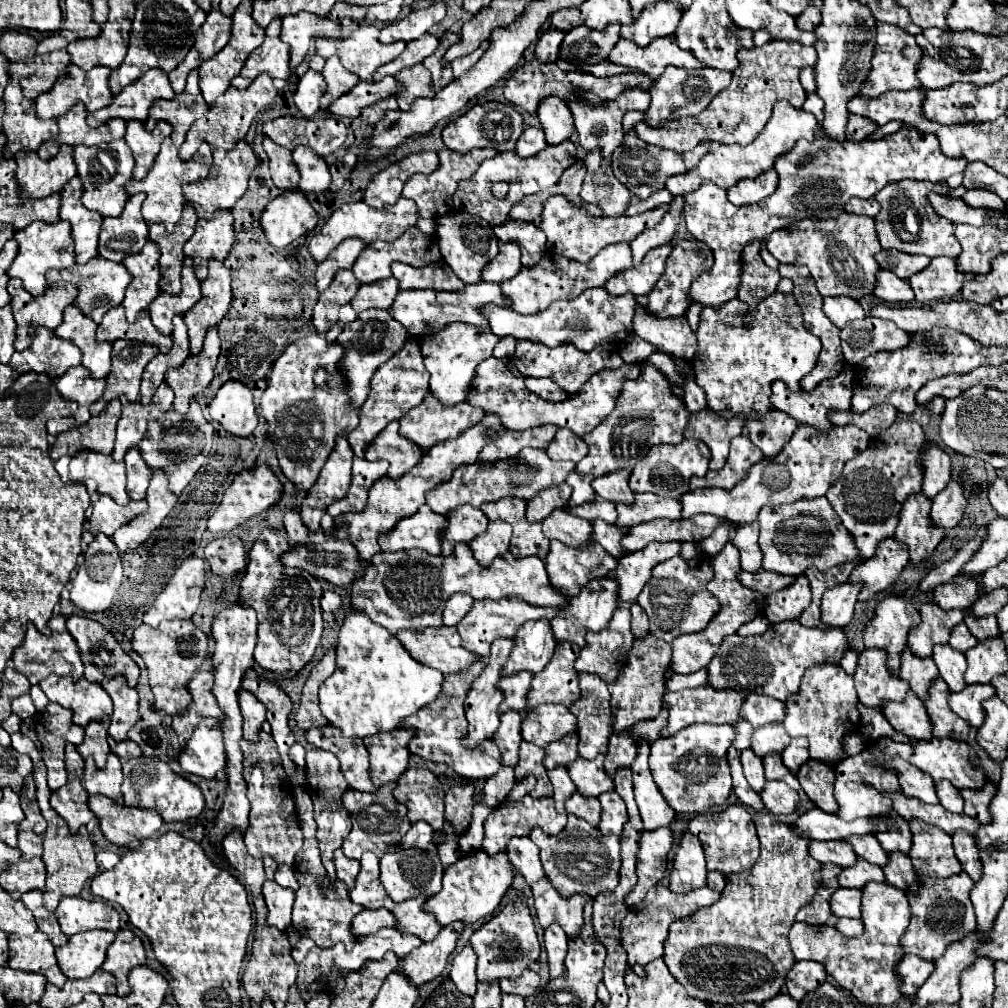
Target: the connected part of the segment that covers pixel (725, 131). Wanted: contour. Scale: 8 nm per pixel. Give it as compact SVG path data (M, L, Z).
M769 40L753 50L741 50L737 54L739 68L733 72L731 84L711 100L711 104L697 116L687 116L683 120L671 120L659 128L647 124L637 124L635 132L647 144L669 148L675 152L693 150L703 140L715 140L721 144L749 144L763 130L771 118L773 104L779 98L787 98L795 108L801 108L807 94L799 82L799 72L805 66L817 62L817 52L813 46L803 46L793 40Z

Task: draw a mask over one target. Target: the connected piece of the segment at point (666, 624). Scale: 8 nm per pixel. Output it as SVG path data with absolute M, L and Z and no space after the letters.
M675 556L653 568L653 576L639 594L637 604L647 612L651 620L651 634L655 638L661 638L671 644L673 638L681 634L703 630L719 612L717 598L711 596L711 592L707 590L707 582L713 578L713 568L709 562L709 556L695 556L691 560Z

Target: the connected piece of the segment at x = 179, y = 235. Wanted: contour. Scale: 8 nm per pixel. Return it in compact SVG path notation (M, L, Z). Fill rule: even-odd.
M185 204L183 210L183 222L177 224L177 230L173 234L167 234L161 224L149 226L149 240L157 242L161 250L161 280L159 288L167 294L179 294L181 292L181 266L183 266L183 244L187 242L187 236L191 236L191 228L195 226L197 216L191 204ZM181 224L185 230L181 232Z

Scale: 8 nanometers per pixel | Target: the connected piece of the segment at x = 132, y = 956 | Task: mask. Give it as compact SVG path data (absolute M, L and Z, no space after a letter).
M119 930L111 948L107 948L107 958L103 962L103 970L111 972L117 980L117 996L127 996L127 974L131 968L145 962L145 948L141 940L131 930Z

